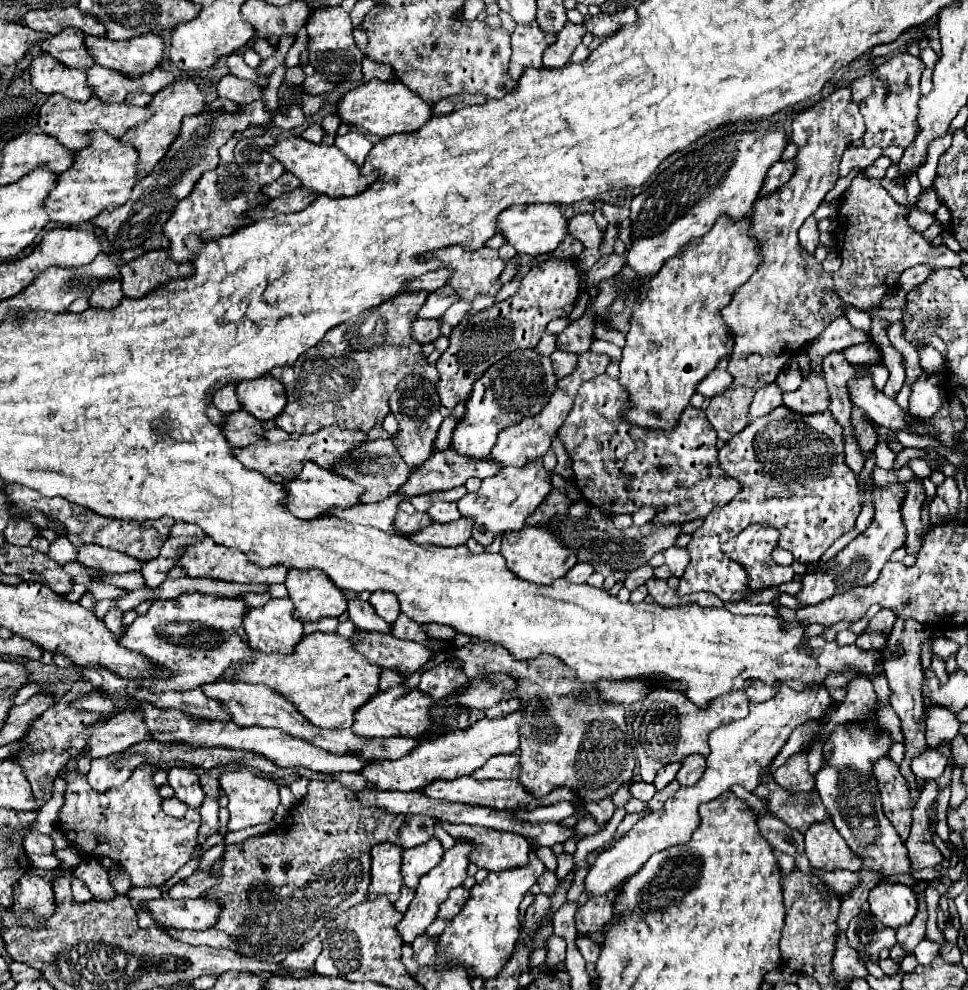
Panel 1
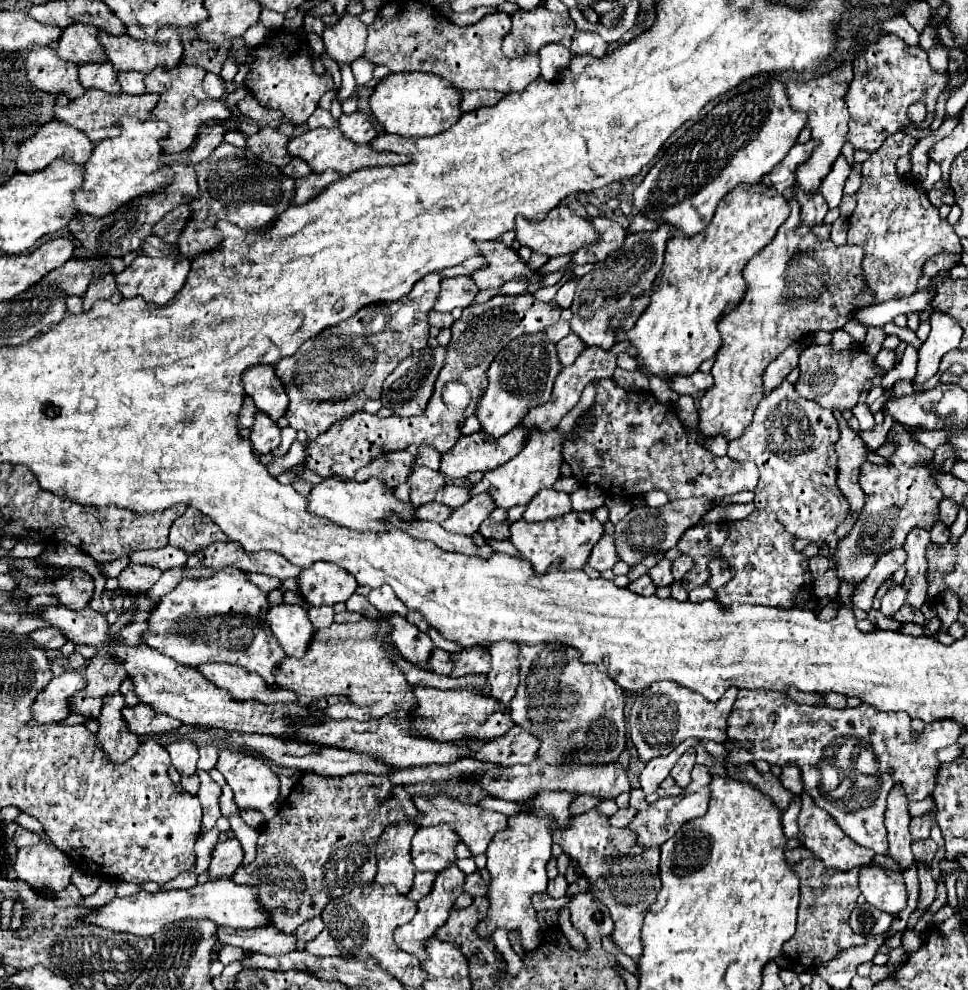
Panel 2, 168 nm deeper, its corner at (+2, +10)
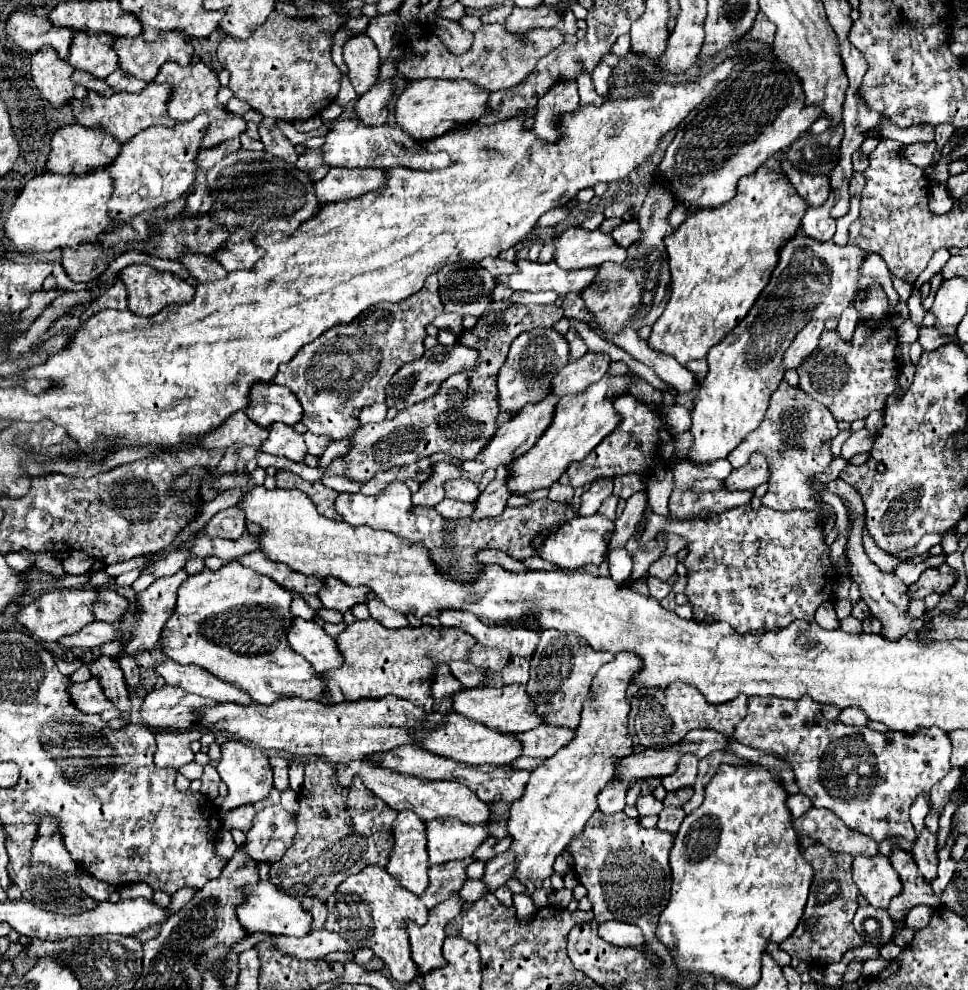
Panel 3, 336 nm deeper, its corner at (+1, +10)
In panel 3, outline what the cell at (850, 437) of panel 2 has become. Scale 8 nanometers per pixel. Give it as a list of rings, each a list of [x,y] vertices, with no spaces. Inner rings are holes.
[[[842,479],[830,481],[830,483],[826,485],[826,489],[828,489],[830,493],[836,493],[838,497],[848,499],[848,503],[852,505],[852,533],[850,533],[850,539],[848,539],[846,557],[848,557],[848,563],[850,563],[850,567],[852,567],[852,571],[850,571],[850,573],[852,573],[852,581],[856,581],[856,583],[860,585],[862,601],[868,605],[872,617],[876,617],[876,619],[882,623],[880,635],[882,635],[884,639],[888,639],[888,641],[890,641],[890,639],[894,641],[894,639],[904,637],[908,631],[920,631],[920,629],[924,627],[924,617],[914,619],[914,617],[908,615],[908,605],[910,605],[908,585],[906,585],[902,579],[898,579],[896,575],[880,571],[880,569],[868,559],[868,555],[866,555],[866,551],[864,551],[864,547],[862,547],[862,521],[864,521],[866,511],[864,511],[864,503],[862,503],[862,499],[860,499],[860,493],[858,493],[852,485],[844,483]]]

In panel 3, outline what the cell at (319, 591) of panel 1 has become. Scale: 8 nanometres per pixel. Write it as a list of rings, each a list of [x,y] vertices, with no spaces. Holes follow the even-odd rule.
[[[328,577],[324,587],[320,589],[318,597],[326,609],[336,609],[340,613],[346,613],[354,605],[364,603],[368,593],[370,593],[368,587],[348,587],[346,583],[340,583],[340,579]]]

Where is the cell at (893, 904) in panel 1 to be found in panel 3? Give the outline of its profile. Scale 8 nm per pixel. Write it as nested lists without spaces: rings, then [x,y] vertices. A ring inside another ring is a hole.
[[[880,853],[874,857],[856,855],[852,871],[854,871],[854,883],[858,885],[860,893],[872,907],[886,909],[892,897],[900,893],[902,887],[900,877],[886,855]]]

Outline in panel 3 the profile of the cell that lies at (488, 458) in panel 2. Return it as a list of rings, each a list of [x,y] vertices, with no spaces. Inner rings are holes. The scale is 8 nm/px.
[[[548,397],[548,399],[542,399],[540,403],[532,403],[528,407],[524,407],[524,411],[516,413],[508,423],[504,423],[496,437],[488,443],[488,447],[474,459],[474,461],[468,461],[468,463],[462,463],[462,469],[466,473],[466,477],[470,479],[478,479],[482,473],[486,473],[488,469],[496,469],[500,465],[508,465],[512,463],[514,459],[518,459],[520,455],[524,455],[530,447],[536,445],[536,439],[540,439],[540,435],[546,431],[546,427],[552,423],[552,417],[554,417],[554,411],[556,411],[556,403],[558,399],[554,397]]]

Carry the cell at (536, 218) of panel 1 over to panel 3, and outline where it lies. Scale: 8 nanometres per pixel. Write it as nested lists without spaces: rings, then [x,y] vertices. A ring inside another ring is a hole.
[[[574,227],[554,237],[552,243],[556,247],[554,259],[564,269],[598,269],[606,261],[626,261],[626,249],[602,231],[584,231]]]

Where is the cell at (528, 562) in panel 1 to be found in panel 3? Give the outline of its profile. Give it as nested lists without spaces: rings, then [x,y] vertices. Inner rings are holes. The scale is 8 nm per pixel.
[[[590,515],[590,517],[574,517],[572,521],[564,523],[560,529],[552,531],[552,533],[544,533],[540,535],[540,539],[536,539],[536,551],[542,559],[560,565],[564,569],[580,569],[588,563],[592,565],[600,565],[604,561],[604,557],[608,555],[608,543],[610,543],[610,535],[614,533],[614,521],[606,519],[604,515]]]

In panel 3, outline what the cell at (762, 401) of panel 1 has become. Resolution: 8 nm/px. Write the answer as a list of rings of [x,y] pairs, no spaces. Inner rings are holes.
[[[814,319],[812,323],[808,323],[796,335],[796,339],[792,341],[792,347],[788,347],[788,351],[784,355],[784,367],[796,369],[800,363],[804,363],[804,359],[808,359],[808,355],[812,355],[812,351],[818,347],[822,331],[824,331],[824,321]]]

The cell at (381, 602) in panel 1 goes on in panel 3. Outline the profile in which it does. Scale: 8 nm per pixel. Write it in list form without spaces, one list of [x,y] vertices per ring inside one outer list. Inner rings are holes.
[[[370,599],[368,603],[368,609],[370,609],[370,615],[372,619],[376,619],[380,625],[388,627],[388,629],[400,629],[400,627],[406,627],[408,625],[408,619],[402,615],[402,613],[396,613],[392,609],[388,609],[384,603],[380,603],[378,599]]]

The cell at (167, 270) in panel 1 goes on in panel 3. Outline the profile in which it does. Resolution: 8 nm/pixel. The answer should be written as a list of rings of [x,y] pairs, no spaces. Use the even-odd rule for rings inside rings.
[[[130,265],[120,273],[120,279],[128,291],[128,309],[140,317],[152,317],[174,303],[190,303],[194,297],[194,287],[188,281],[182,281],[166,271],[160,273],[150,265]]]

